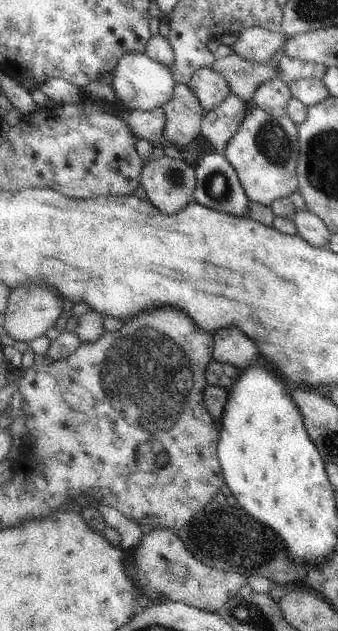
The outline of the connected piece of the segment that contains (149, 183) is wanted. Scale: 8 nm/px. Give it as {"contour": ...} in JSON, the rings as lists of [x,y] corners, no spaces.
{"contour":[[[165,155],[156,161],[145,161],[139,178],[147,198],[166,215],[182,211],[193,200],[196,187],[195,169],[183,159],[172,159]]]}

